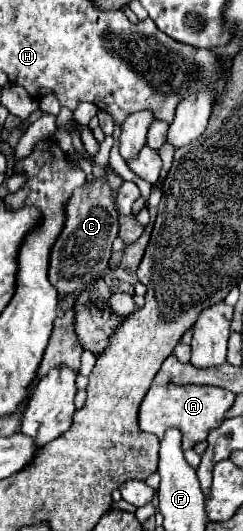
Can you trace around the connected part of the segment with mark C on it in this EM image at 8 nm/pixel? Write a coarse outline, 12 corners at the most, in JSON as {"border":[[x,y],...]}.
{"border":[[105,174],[73,192],[53,246],[49,280],[79,292],[107,268],[119,234]]}

